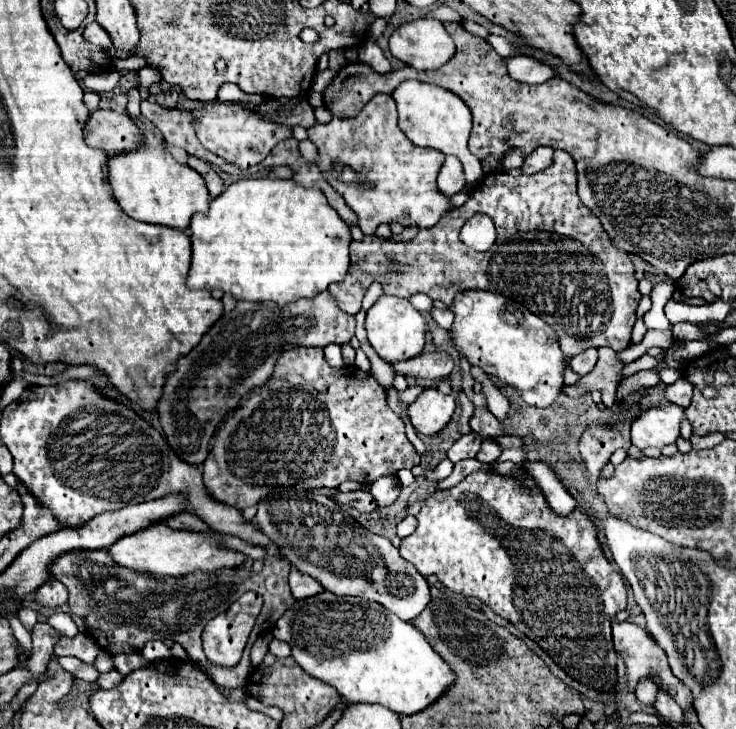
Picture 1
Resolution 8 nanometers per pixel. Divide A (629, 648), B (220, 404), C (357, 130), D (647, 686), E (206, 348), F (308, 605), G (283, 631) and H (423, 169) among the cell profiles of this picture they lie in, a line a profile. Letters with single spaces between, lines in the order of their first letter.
A
B E
C H
D
F G

